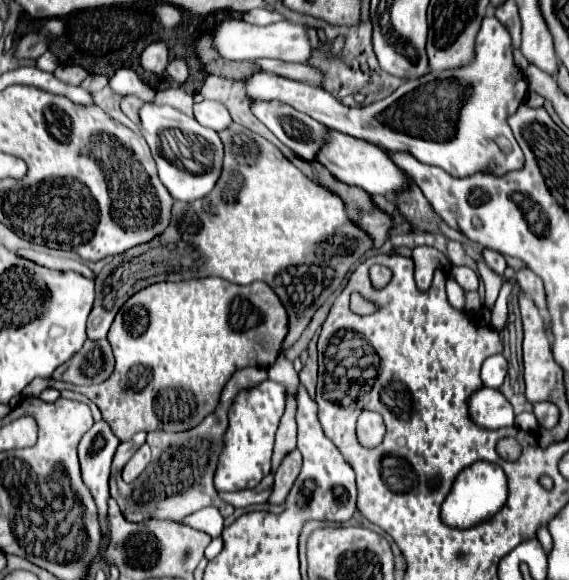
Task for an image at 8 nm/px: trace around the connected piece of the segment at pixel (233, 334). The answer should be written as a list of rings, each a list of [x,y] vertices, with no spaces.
[[[222,278],[160,282],[136,292],[116,314],[108,332],[116,368],[106,382],[96,386],[70,386],[50,378],[50,386],[58,390],[76,390],[88,396],[100,408],[102,418],[112,426],[120,440],[128,440],[140,430],[184,432],[198,426],[210,412],[214,412],[222,386],[226,386],[226,380],[230,380],[238,368],[268,368],[272,364],[272,348],[276,358],[286,332],[286,310],[268,284],[254,282],[248,286],[236,286]]]

